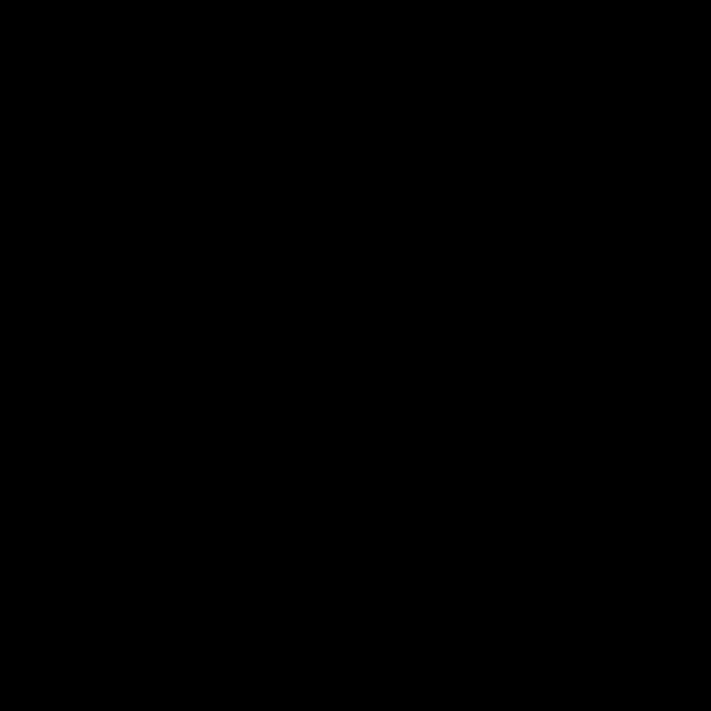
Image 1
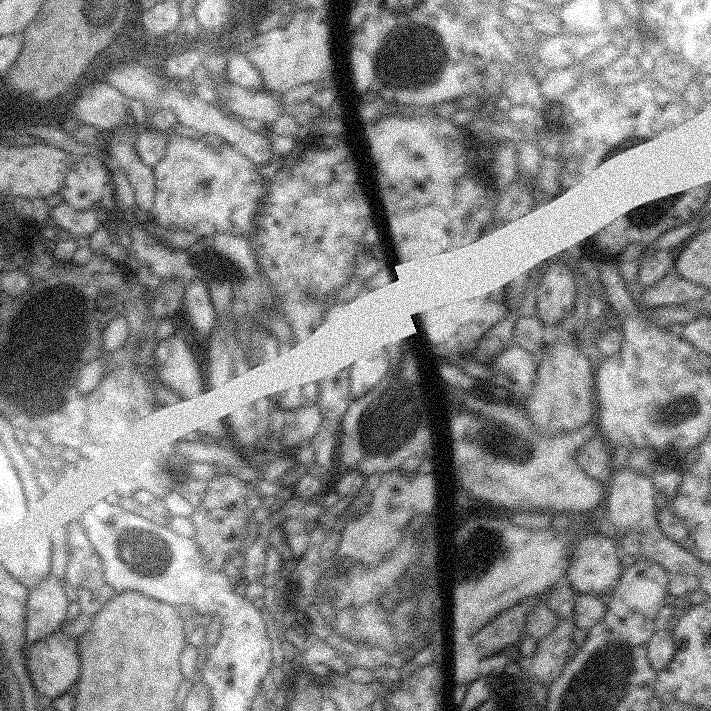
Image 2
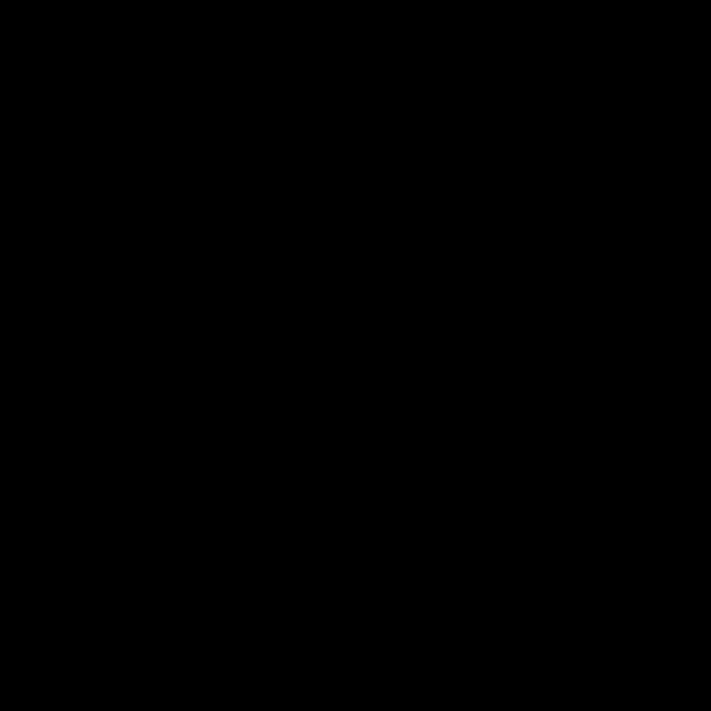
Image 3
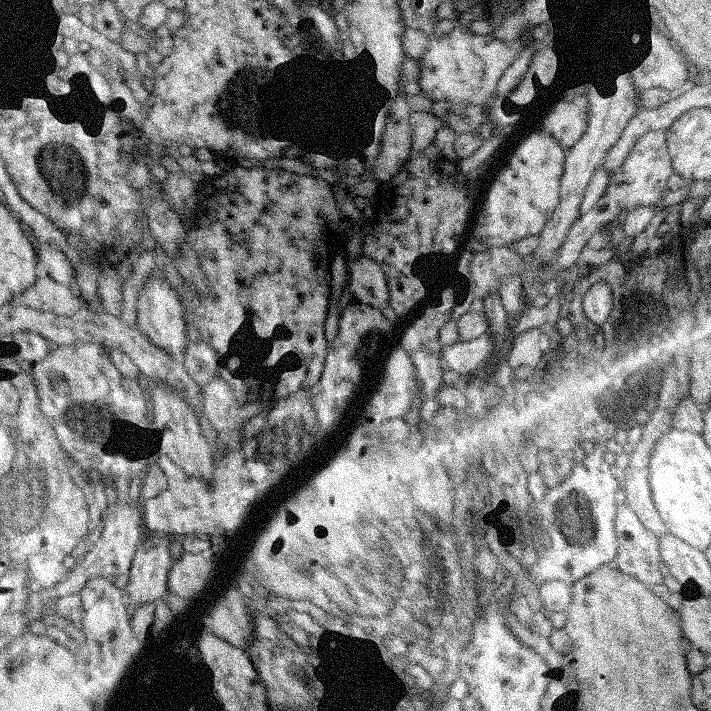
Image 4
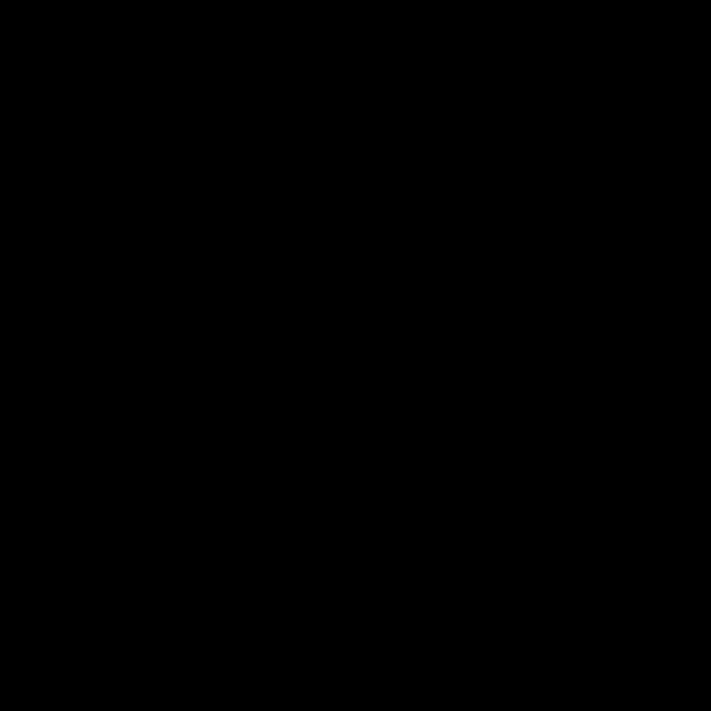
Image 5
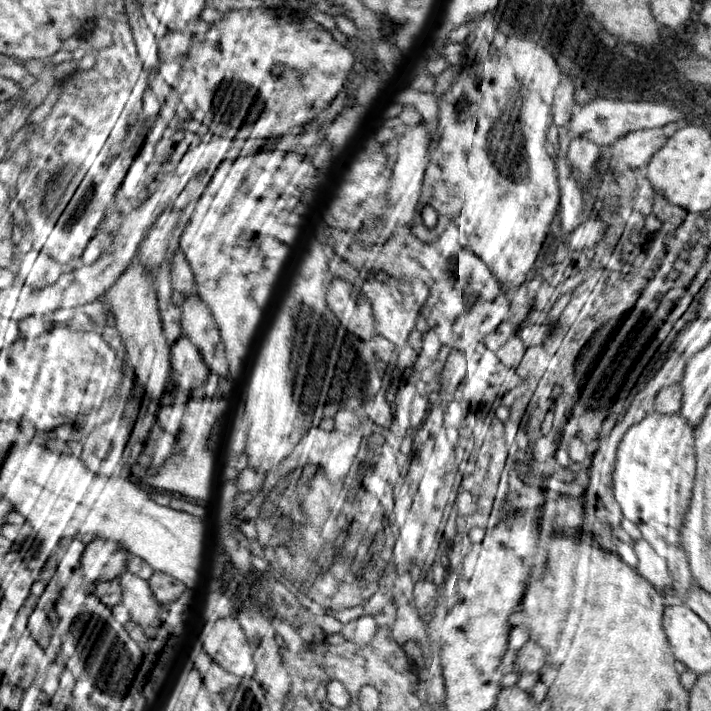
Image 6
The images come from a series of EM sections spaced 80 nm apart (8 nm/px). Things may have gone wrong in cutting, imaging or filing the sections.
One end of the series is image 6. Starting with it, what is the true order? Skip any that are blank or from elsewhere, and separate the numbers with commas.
6, 2, 4

